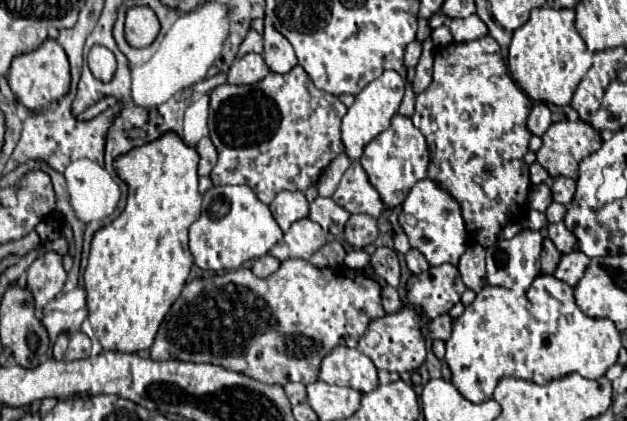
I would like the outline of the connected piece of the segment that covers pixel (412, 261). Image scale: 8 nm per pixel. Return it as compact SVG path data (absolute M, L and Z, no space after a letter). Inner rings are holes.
M409 249L409 251L405 253L405 263L407 263L407 267L409 267L411 273L423 273L423 271L429 269L427 259L425 259L417 249Z

